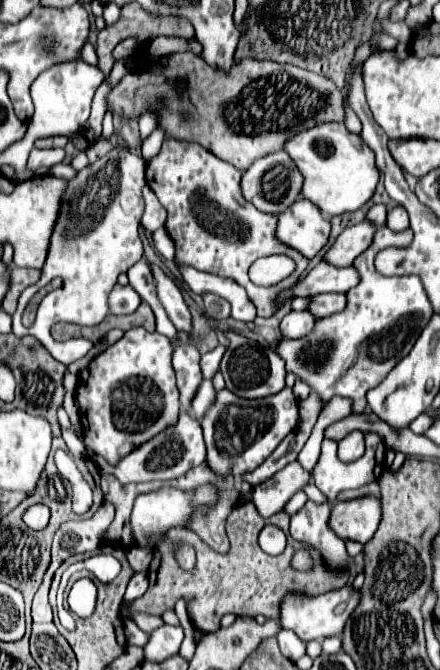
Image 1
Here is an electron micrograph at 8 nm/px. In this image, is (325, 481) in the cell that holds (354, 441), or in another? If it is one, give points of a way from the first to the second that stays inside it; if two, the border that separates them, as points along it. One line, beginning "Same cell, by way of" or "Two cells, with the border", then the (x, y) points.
Two cells, with the border (337, 442), (338, 457), (343, 462), (356, 461), (356, 459), (362, 457), (362, 455), (365, 453), (364, 433)

